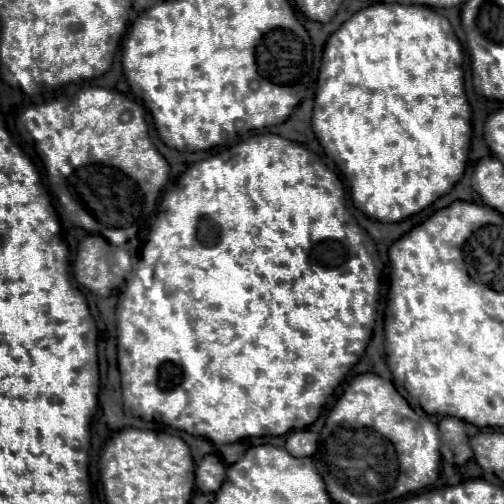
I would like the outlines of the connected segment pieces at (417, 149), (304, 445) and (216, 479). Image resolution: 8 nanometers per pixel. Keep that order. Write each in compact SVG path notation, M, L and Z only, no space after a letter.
M370 4L364 10L356 12L350 20L346 20L340 30L336 30L324 48L322 56L322 68L318 76L318 94L314 100L314 116L312 116L312 128L318 136L326 155L336 162L336 166L342 170L346 180L350 182L352 202L354 206L364 212L368 218L380 220L380 222L400 222L404 218L410 218L424 208L428 208L432 202L436 202L440 196L444 196L452 186L462 178L467 166L470 140L472 134L471 108L466 102L463 82L463 50L460 42L450 26L450 22L436 10L428 6L404 6L404 4Z
M296 430L288 436L286 440L286 450L296 456L312 456L316 452L316 442L318 442L318 434L312 430Z
M208 454L196 468L196 488L200 492L218 492L226 478L226 464L218 454Z

